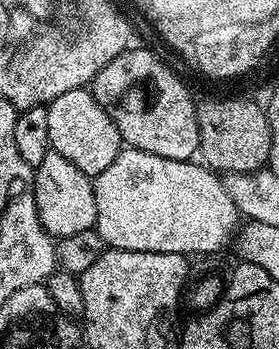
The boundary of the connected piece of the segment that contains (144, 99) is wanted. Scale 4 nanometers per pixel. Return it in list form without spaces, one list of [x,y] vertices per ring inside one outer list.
[[[129,48],[123,50],[119,56],[117,56],[114,60],[107,62],[107,64],[105,64],[105,66],[98,71],[95,78],[93,78],[90,83],[92,95],[96,97],[98,104],[102,104],[104,107],[110,108],[112,119],[118,128],[118,132],[120,133],[123,145],[125,147],[134,150],[141,150],[142,152],[150,152],[154,156],[162,156],[166,160],[178,160],[179,162],[186,162],[195,159],[200,148],[200,137],[198,136],[198,122],[196,114],[196,107],[198,105],[197,99],[192,99],[192,94],[190,91],[188,91],[187,84],[184,83],[183,80],[180,79],[179,76],[176,75],[175,72],[172,71],[171,68],[159,58],[158,55],[151,54],[151,52],[148,50],[136,49],[137,48]]]

